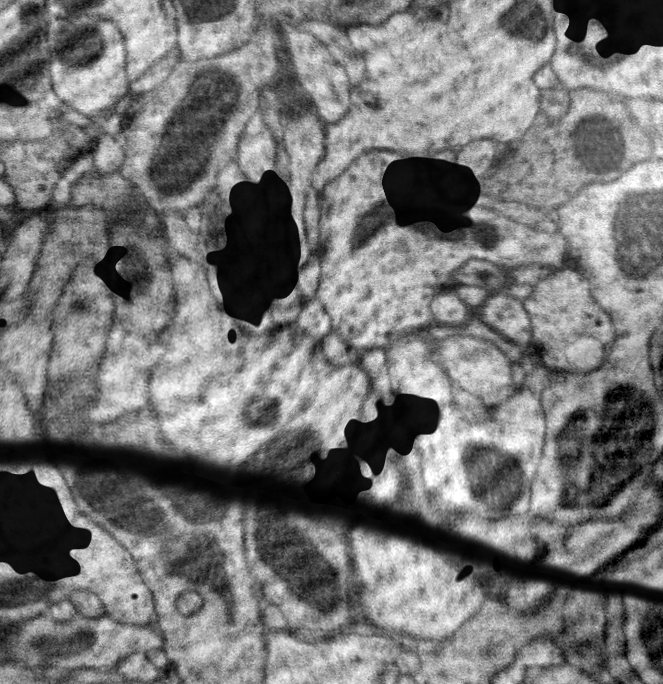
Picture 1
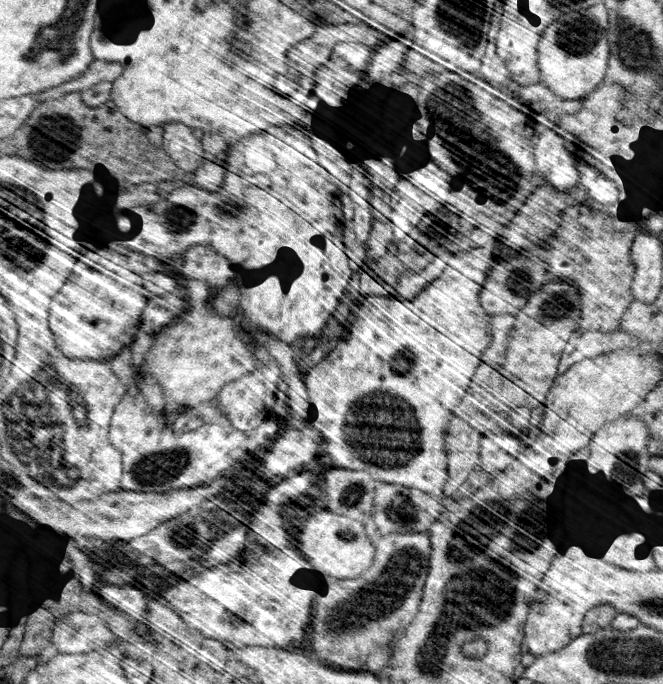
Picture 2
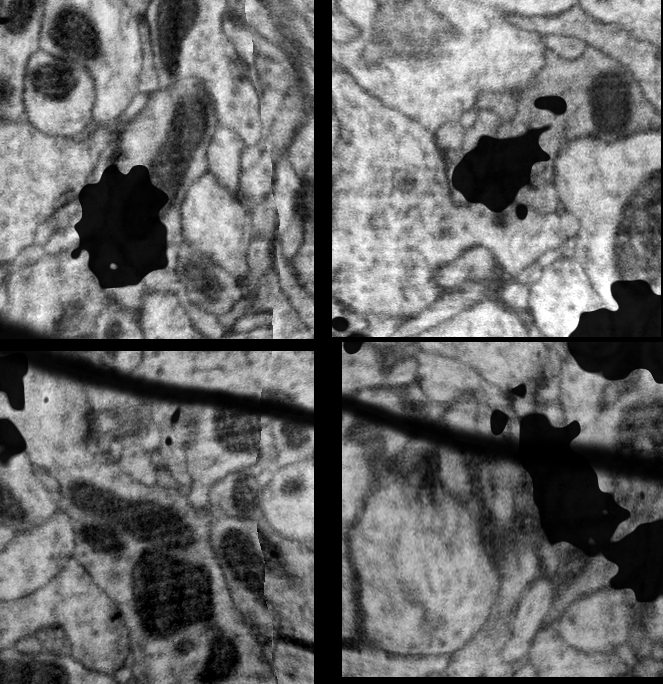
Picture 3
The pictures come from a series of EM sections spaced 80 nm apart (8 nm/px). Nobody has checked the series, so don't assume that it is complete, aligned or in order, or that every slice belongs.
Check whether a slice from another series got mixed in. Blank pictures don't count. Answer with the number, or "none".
none

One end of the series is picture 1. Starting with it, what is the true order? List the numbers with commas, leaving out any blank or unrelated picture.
1, 2, 3

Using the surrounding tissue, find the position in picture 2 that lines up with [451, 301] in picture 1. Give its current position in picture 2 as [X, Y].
[223, 296]

